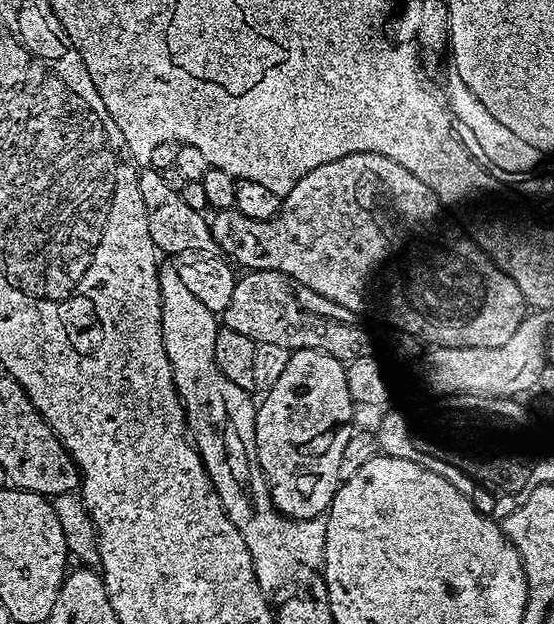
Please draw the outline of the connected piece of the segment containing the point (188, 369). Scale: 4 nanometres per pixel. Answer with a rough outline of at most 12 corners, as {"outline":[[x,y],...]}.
{"outline":[[160,268],[191,442],[261,590],[325,566],[327,518],[289,519],[257,463],[252,394],[215,365],[215,313]]}

